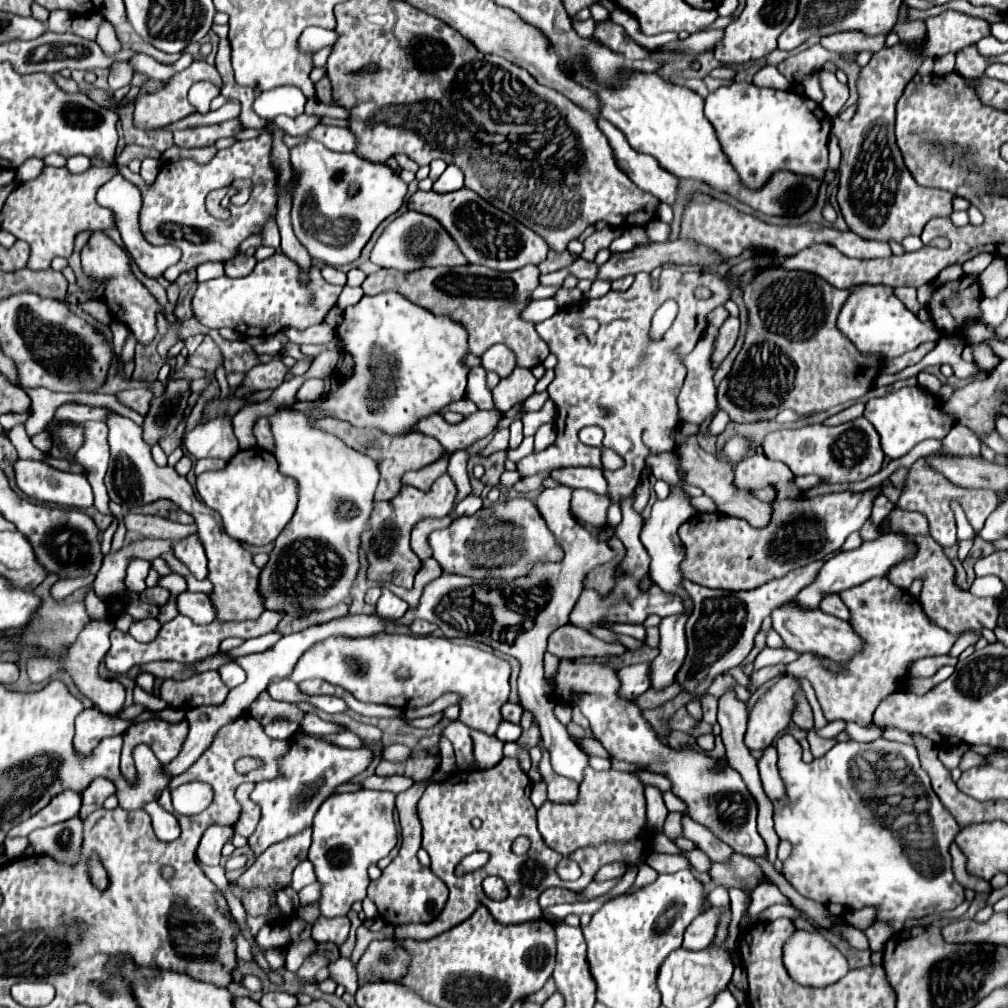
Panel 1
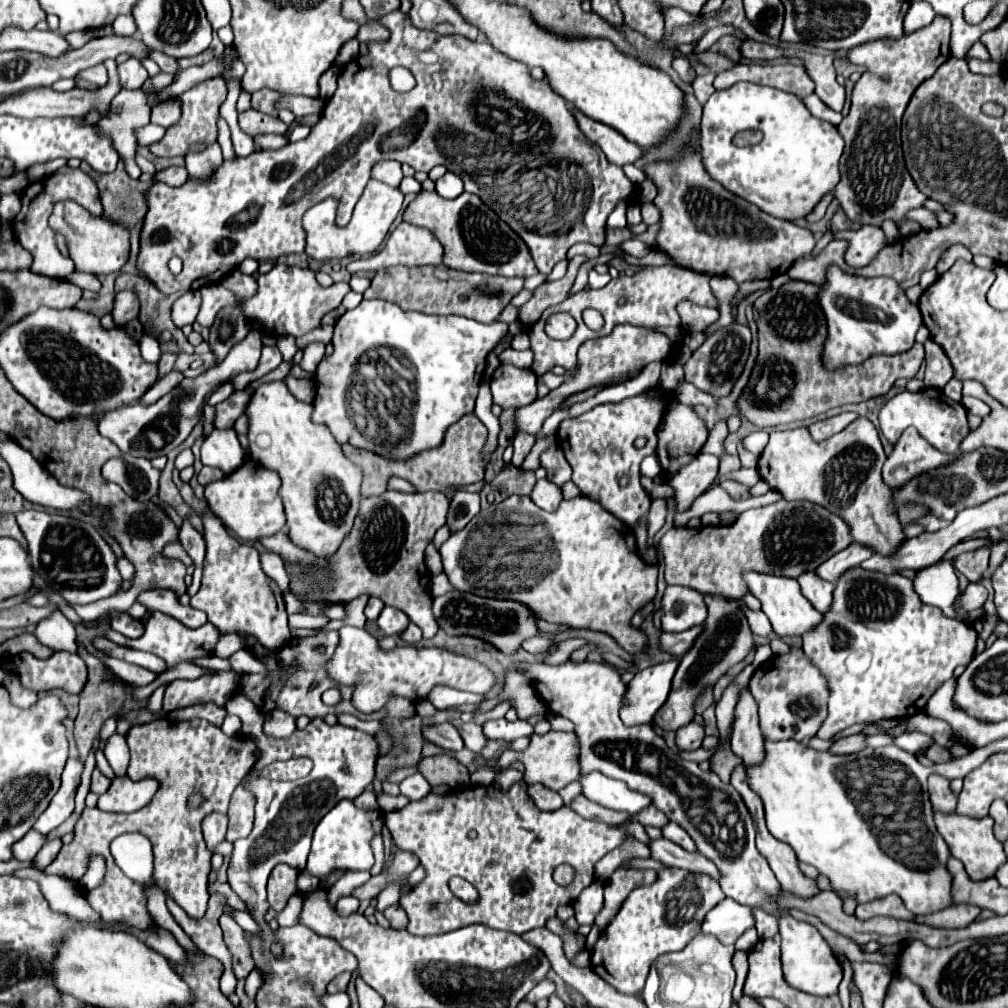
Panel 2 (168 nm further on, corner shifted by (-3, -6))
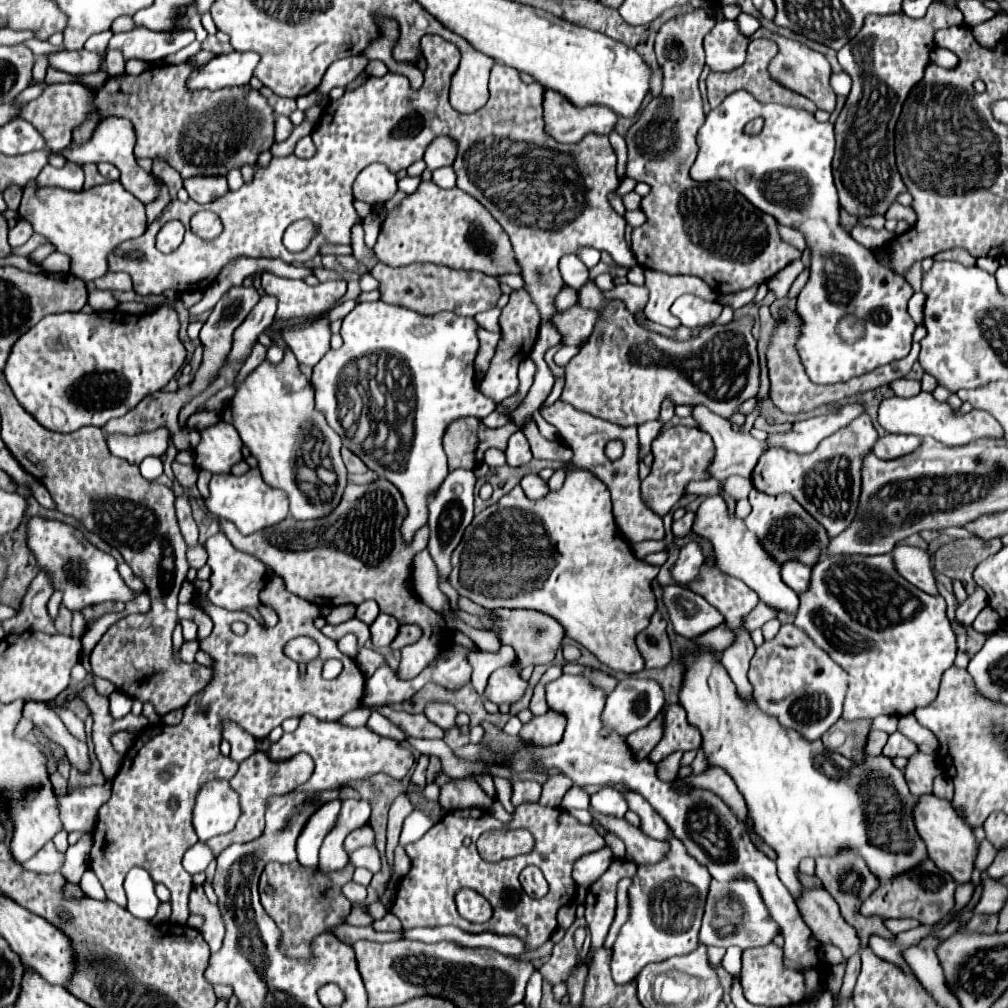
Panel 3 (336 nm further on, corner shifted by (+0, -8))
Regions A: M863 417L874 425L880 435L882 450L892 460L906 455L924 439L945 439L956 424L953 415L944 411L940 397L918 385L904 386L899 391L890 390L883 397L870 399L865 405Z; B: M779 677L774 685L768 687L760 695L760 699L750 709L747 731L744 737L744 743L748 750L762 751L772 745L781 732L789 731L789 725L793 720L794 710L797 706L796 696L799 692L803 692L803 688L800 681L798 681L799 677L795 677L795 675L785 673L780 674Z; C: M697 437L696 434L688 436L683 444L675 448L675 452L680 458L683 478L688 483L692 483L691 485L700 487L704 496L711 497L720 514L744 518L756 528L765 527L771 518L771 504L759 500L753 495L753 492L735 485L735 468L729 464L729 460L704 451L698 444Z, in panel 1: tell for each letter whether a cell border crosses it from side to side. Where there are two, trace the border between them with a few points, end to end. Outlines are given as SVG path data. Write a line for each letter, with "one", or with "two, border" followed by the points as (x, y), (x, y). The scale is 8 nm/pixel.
A: one
B: one
C: one

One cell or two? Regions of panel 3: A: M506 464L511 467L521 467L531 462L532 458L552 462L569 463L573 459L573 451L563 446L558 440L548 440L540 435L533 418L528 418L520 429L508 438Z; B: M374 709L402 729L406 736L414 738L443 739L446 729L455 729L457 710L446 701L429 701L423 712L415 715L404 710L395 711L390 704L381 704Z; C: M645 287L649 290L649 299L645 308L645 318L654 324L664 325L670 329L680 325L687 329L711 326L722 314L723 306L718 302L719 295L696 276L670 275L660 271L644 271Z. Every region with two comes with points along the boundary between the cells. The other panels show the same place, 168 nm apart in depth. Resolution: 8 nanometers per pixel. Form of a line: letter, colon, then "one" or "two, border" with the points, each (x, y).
A: two, border (519, 429), (525, 434), (533, 457)
B: two, border (423, 711), (427, 718), (444, 730)
C: two, border (717, 300), (708, 301), (692, 293), (682, 294), (670, 308), (681, 324)

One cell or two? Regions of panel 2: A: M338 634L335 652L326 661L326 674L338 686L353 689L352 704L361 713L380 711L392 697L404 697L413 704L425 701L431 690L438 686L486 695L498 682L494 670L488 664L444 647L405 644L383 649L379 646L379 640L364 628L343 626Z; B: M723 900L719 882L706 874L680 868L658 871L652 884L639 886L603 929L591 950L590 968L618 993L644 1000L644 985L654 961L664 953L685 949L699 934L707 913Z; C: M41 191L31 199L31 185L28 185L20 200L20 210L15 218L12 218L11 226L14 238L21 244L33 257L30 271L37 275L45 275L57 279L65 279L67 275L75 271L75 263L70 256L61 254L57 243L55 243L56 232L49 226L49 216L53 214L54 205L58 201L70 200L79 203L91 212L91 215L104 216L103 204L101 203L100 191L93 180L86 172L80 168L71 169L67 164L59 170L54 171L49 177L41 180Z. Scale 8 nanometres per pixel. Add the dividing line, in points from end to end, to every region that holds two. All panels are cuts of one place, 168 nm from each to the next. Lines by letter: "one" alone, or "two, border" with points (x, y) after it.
A: one
B: one
C: one

